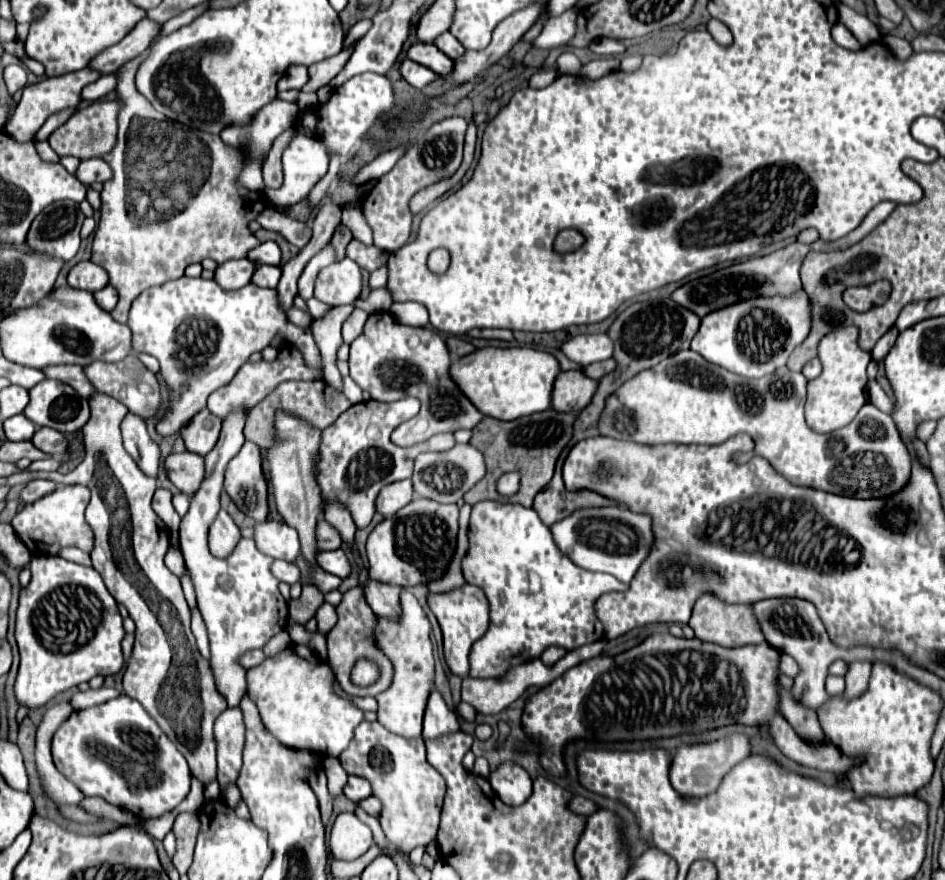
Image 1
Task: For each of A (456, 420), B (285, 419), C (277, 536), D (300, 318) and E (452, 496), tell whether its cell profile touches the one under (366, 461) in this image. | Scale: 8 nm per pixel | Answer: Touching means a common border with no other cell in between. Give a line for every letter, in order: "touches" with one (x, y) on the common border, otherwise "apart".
A: touches (416, 443)
B: touches (317, 467)
C: apart
D: apart
E: touches (428, 451)

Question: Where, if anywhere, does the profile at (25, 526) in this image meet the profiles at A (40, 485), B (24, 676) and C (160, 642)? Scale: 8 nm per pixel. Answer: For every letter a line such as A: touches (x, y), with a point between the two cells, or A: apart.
A: touches (41, 496)
B: touches (44, 554)
C: touches (85, 515)

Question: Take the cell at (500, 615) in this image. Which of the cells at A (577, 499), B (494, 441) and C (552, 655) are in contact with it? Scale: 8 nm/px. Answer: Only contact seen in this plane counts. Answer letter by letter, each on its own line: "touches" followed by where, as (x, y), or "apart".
A: touches (540, 517)
B: touches (503, 502)
C: touches (552, 645)

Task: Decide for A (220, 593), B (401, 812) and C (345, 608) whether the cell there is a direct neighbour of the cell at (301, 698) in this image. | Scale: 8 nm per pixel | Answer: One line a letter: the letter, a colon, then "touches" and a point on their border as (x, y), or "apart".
A: touches (246, 681)
B: touches (352, 738)
C: touches (332, 670)

